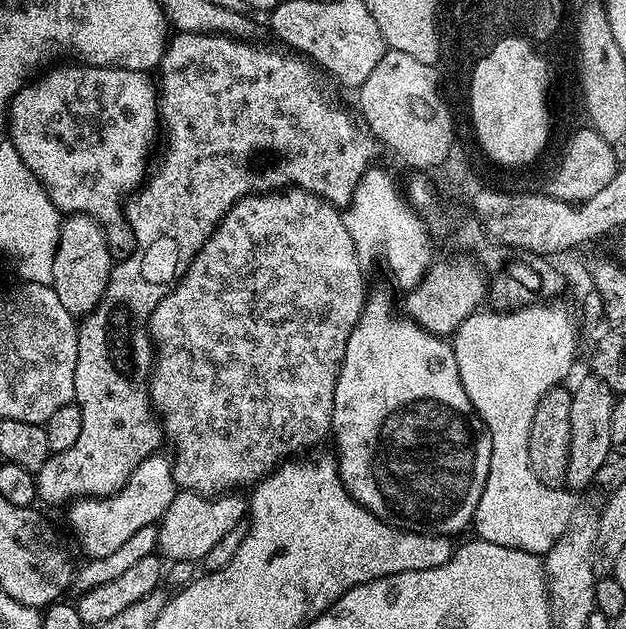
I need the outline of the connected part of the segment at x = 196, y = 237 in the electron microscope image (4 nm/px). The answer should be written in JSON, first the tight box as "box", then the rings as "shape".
{"box":[35,33,377,506],"shape":[[[176,33],[168,41],[167,51],[163,53],[163,59],[157,67],[157,93],[159,95],[159,117],[162,129],[167,134],[167,147],[163,150],[163,159],[159,162],[159,171],[152,173],[144,181],[143,185],[130,195],[125,202],[127,222],[131,225],[133,235],[133,249],[122,260],[116,261],[111,268],[109,284],[105,288],[103,298],[97,304],[97,308],[91,311],[78,323],[79,339],[77,340],[77,368],[73,372],[73,384],[75,385],[75,402],[81,408],[81,433],[73,443],[73,448],[65,448],[65,452],[57,452],[41,464],[41,468],[35,474],[35,483],[39,493],[38,501],[48,502],[51,506],[59,506],[70,503],[72,500],[81,498],[105,498],[118,493],[120,489],[133,475],[134,470],[147,457],[160,449],[159,441],[164,441],[165,435],[161,429],[160,419],[151,405],[151,391],[149,379],[157,357],[156,347],[151,341],[149,323],[153,308],[168,292],[175,283],[186,274],[191,259],[199,251],[207,237],[212,234],[215,227],[225,217],[231,206],[237,204],[239,199],[246,198],[248,194],[270,194],[282,191],[284,188],[298,188],[308,190],[319,198],[325,198],[332,206],[347,208],[352,205],[355,189],[361,180],[361,176],[376,161],[375,146],[377,139],[366,125],[358,117],[355,118],[347,110],[342,110],[331,99],[329,91],[323,87],[320,71],[308,59],[294,53],[284,52],[282,49],[270,50],[267,46],[258,46],[258,41],[232,38],[226,34],[185,34]]]}

